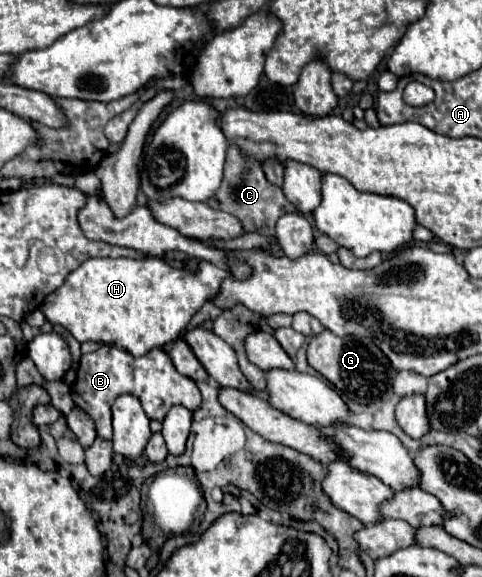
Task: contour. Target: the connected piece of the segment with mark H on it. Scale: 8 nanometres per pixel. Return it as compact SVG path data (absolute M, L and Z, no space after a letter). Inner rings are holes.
M178 251L166 253L164 257L144 257L144 259L98 257L98 259L84 261L76 271L72 271L64 281L64 285L46 297L40 309L50 323L62 325L80 343L100 341L100 343L124 349L134 357L140 357L154 347L162 347L178 339L178 335L190 323L194 313L200 311L208 299L218 295L220 285L226 277L230 277L228 269L222 269L208 261L200 261L196 273L192 273L188 269L188 255L182 255ZM170 261L180 261L182 267L172 267Z

